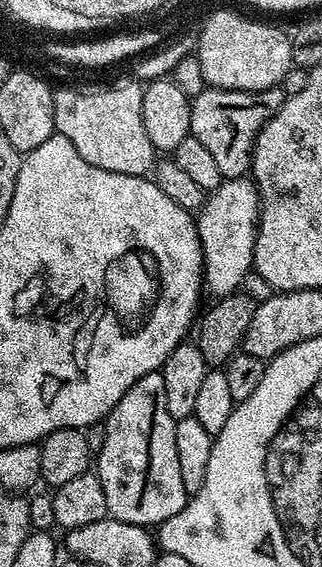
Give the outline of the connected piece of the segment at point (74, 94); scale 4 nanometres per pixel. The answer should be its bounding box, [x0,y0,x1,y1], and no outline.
[52,81,157,176]

